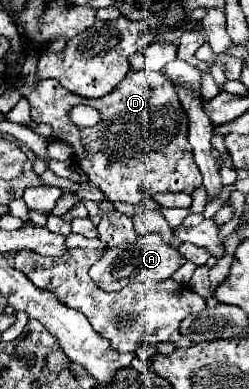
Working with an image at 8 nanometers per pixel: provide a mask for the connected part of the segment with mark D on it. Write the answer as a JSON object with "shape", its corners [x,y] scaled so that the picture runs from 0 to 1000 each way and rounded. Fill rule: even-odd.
{"shape":[[[104,141],[64,226],[124,265],[124,306],[213,326],[213,352],[293,378],[301,419],[357,450],[438,517],[558,517],[558,481],[606,481],[622,496],[775,496],[807,481],[799,429],[767,404],[751,362],[751,296],[695,234],[687,208],[655,188],[542,183],[518,188],[454,239],[398,254],[333,254],[253,229],[221,203],[149,206],[153,141]],[[357,270],[406,290],[406,316],[382,326],[309,326],[277,311],[277,280]]]}

